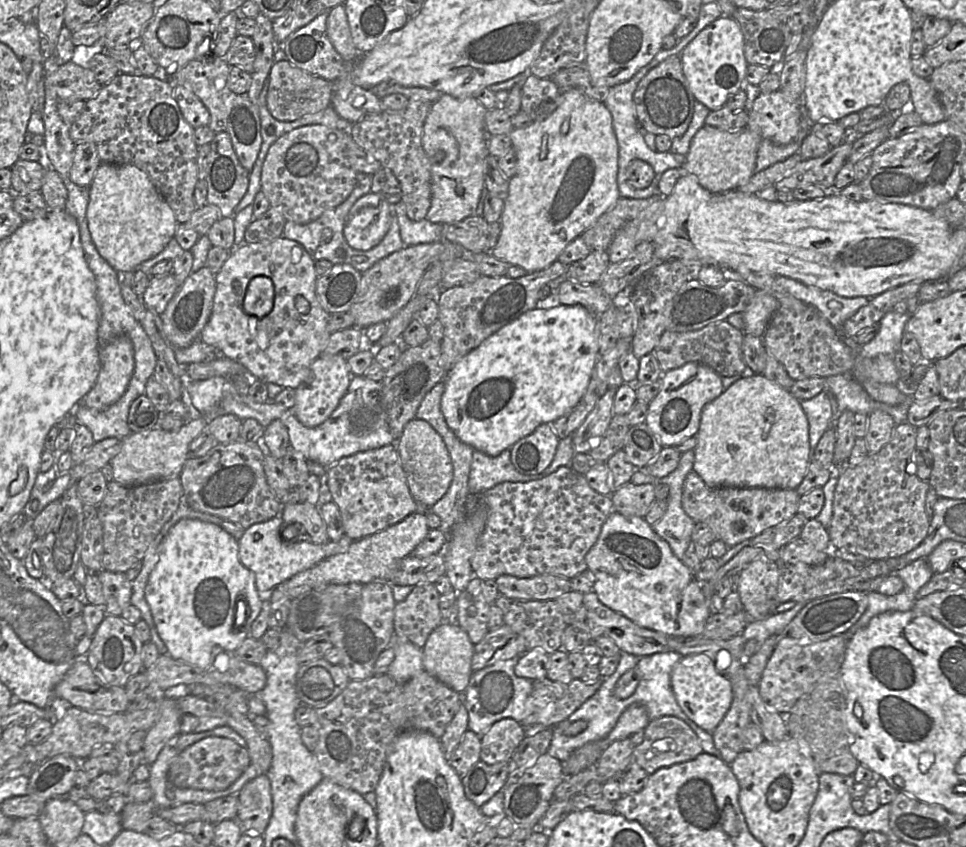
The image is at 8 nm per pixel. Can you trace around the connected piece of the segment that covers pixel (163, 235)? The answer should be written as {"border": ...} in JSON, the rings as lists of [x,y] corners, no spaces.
{"border":[[[100,163],[89,186],[87,224],[91,239],[100,254],[117,272],[135,272],[137,266],[164,250],[178,226],[174,212],[149,176],[131,164]]]}

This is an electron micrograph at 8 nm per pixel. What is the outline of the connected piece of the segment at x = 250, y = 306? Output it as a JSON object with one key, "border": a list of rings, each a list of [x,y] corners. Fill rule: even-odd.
{"border":[[[255,276],[249,282],[244,301],[244,311],[257,318],[263,318],[273,308],[275,289],[267,276]]]}

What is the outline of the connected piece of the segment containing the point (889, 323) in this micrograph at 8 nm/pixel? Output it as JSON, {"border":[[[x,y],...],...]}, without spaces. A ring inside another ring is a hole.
{"border":[[[895,310],[887,312],[879,321],[879,330],[876,336],[860,347],[863,357],[874,358],[880,354],[893,356],[900,348],[902,334],[911,315],[900,314]]]}

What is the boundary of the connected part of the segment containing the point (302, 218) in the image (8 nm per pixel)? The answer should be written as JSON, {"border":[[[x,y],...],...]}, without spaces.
{"border":[[[308,125],[294,129],[278,138],[269,148],[261,172],[261,190],[270,207],[279,211],[286,221],[307,224],[319,218],[323,212],[344,202],[356,184],[356,174],[347,158],[345,148],[351,138],[348,131],[323,125]]]}

